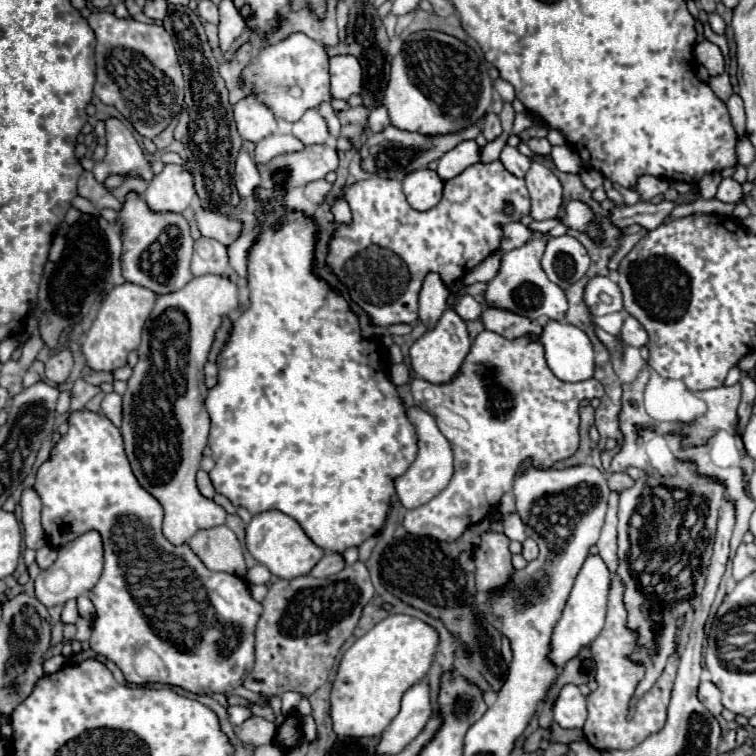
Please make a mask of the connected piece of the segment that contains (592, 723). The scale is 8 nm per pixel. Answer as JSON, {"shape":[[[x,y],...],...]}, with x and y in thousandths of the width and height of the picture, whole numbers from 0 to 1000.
{"shape":[[[808,651],[803,685],[800,685],[795,709],[790,714],[790,725],[792,725],[790,733],[798,738],[798,743],[803,746],[803,751],[811,759],[811,770],[808,770],[808,778],[806,778],[803,823],[800,823],[800,831],[792,839],[792,844],[782,852],[782,865],[784,865],[787,881],[790,881],[787,899],[790,899],[792,910],[776,921],[779,947],[776,947],[776,955],[771,960],[771,971],[774,971],[776,981],[782,981],[782,987],[787,987],[790,992],[840,989],[840,984],[848,984],[858,971],[872,968],[877,963],[880,952],[882,952],[882,934],[885,934],[890,902],[893,902],[893,894],[896,894],[896,865],[890,865],[885,870],[877,892],[866,902],[866,907],[845,923],[840,944],[835,950],[829,950],[835,921],[837,921],[843,905],[848,902],[848,897],[853,892],[853,884],[851,884],[848,876],[832,873],[845,839],[840,833],[829,831],[829,807],[827,807],[827,799],[824,799],[827,775],[824,775],[821,765],[816,762],[816,749],[819,749],[819,735],[816,735],[816,661],[819,661],[819,653]]]}

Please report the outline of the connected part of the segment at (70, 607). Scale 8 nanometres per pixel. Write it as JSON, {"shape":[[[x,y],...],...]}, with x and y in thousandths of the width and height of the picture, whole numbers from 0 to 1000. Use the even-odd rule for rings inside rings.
{"shape":[[[91,794],[86,796],[86,804],[83,804],[83,812],[81,812],[81,823],[83,825],[91,825],[91,823],[99,823],[102,815],[102,796],[99,794]]]}

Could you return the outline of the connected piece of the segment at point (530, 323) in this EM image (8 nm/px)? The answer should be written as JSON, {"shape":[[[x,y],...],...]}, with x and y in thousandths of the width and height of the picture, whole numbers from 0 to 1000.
{"shape":[[[639,399],[636,426],[644,437],[660,439],[665,444],[692,444],[692,442],[713,442],[716,439],[716,429],[710,423],[687,418],[676,410],[665,410],[665,407],[642,402],[642,399]]]}

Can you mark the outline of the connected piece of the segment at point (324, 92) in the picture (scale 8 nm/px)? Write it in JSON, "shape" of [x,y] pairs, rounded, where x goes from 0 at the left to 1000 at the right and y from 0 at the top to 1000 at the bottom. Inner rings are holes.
{"shape":[[[401,42],[382,45],[377,53],[345,66],[340,79],[332,79],[316,106],[324,124],[335,124],[366,156],[380,161],[396,159],[406,143],[419,143],[425,135],[438,132],[435,124],[435,74],[430,61],[411,53]]]}

